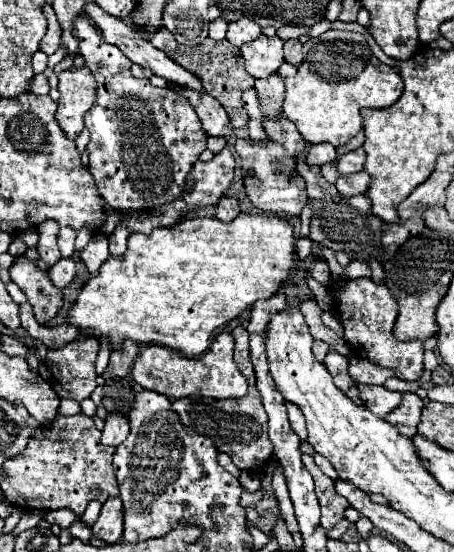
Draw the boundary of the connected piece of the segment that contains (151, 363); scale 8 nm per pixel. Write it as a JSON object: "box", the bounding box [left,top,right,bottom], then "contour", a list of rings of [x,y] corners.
{"box":[131,333,247,399],"contour":[[[219,333],[201,357],[183,357],[181,353],[161,345],[147,345],[137,357],[131,375],[143,389],[167,395],[169,399],[189,397],[195,393],[211,399],[243,397],[247,393],[247,381],[233,361],[233,343],[235,339],[231,333]]]}

